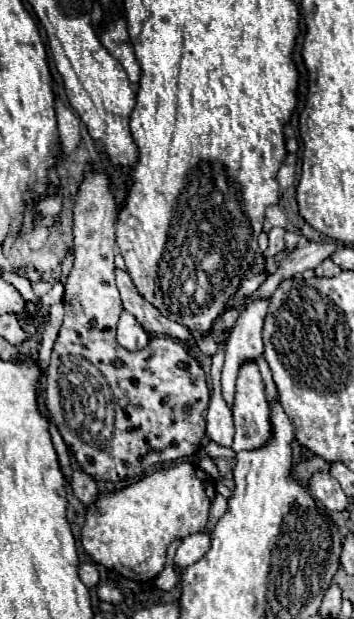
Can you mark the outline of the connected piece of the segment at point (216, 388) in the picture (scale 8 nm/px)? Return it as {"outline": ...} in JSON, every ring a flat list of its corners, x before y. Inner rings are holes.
{"outline":[[225,342,219,346,217,354,211,358,211,402,207,410,207,436,219,446,231,446,233,442,233,416,229,406,221,396,221,368,225,358]]}

